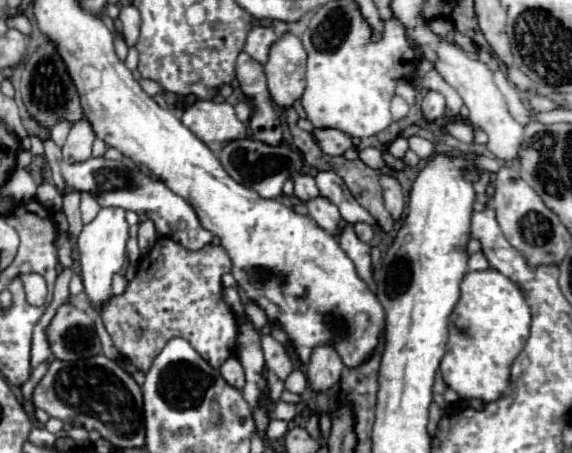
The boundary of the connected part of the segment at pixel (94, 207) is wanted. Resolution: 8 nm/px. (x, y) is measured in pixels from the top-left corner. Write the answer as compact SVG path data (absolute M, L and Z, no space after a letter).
M84 194L82 202L80 202L80 210L82 210L82 222L88 224L94 218L94 214L98 214L100 206L98 206L98 202L94 202L94 196Z

